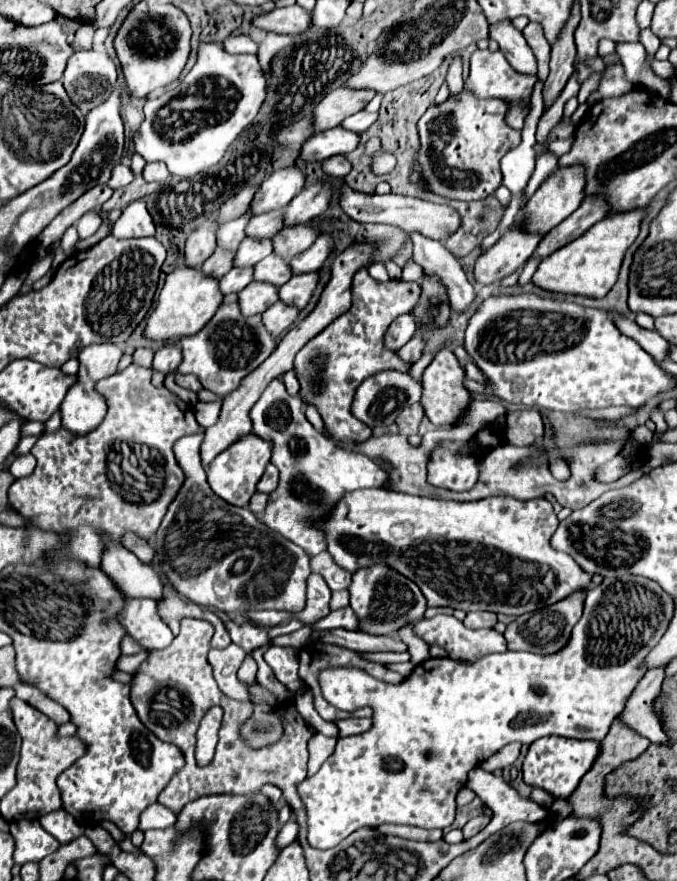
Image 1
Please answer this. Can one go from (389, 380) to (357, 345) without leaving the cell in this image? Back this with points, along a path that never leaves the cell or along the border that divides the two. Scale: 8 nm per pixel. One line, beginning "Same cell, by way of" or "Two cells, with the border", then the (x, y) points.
Two cells, with the border (373, 430), (351, 413), (351, 403), (357, 387), (367, 377), (381, 373), (381, 371), (397, 370), (407, 372)

